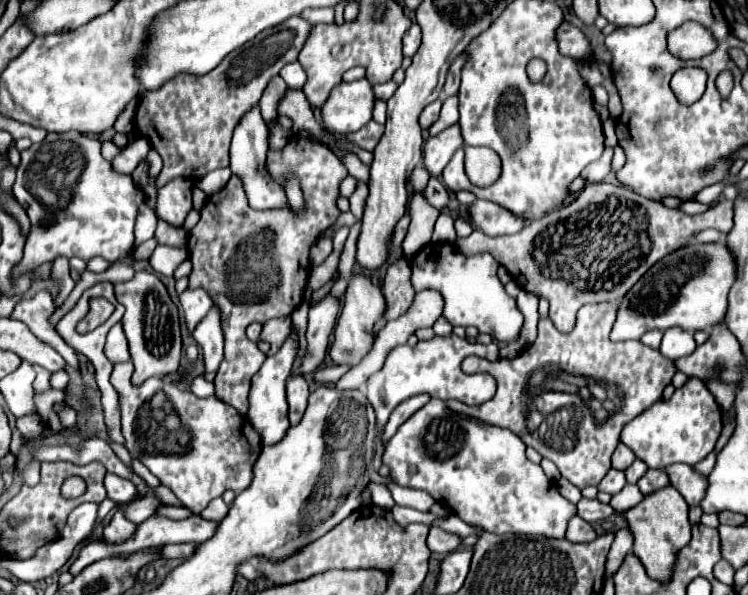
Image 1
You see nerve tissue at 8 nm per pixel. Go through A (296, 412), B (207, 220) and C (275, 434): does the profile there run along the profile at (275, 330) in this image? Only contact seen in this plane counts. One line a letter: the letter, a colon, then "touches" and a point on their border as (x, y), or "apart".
A: apart
B: touches (276, 317)
C: touches (282, 342)

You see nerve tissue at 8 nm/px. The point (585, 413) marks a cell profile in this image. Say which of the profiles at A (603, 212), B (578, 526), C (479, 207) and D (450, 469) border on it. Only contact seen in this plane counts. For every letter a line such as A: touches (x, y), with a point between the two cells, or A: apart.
A: touches (577, 314)
B: apart
C: apart
D: touches (486, 423)

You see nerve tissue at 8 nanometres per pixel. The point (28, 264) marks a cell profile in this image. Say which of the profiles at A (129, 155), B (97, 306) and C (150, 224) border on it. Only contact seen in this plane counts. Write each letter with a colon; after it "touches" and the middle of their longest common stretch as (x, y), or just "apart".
A: touches (119, 171)
B: apart
C: touches (134, 225)

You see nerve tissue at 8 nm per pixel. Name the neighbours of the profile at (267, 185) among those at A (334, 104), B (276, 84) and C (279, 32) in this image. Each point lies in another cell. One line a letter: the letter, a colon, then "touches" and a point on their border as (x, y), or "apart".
A: apart
B: touches (262, 114)
C: touches (233, 131)

